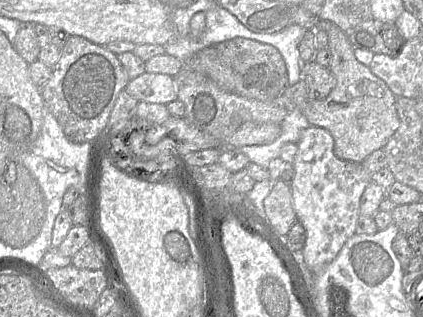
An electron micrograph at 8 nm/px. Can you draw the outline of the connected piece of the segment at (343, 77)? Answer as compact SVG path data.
M318 20L317 28L322 28L328 35L328 49L332 59L329 65L336 79L336 85L331 93L322 100L306 99L299 104L299 109L311 126L327 130L334 139L334 154L341 160L362 163L374 151L383 148L400 126L396 109L396 96L386 83L375 76L369 67L359 62L355 56L355 48L350 43L346 33L329 21Z

